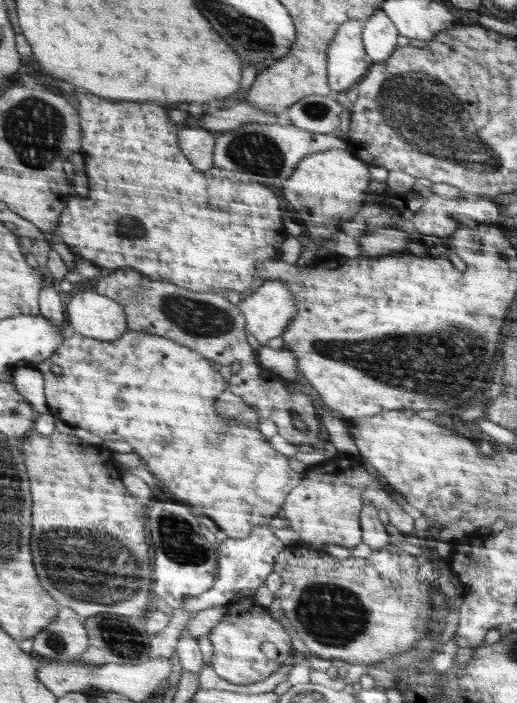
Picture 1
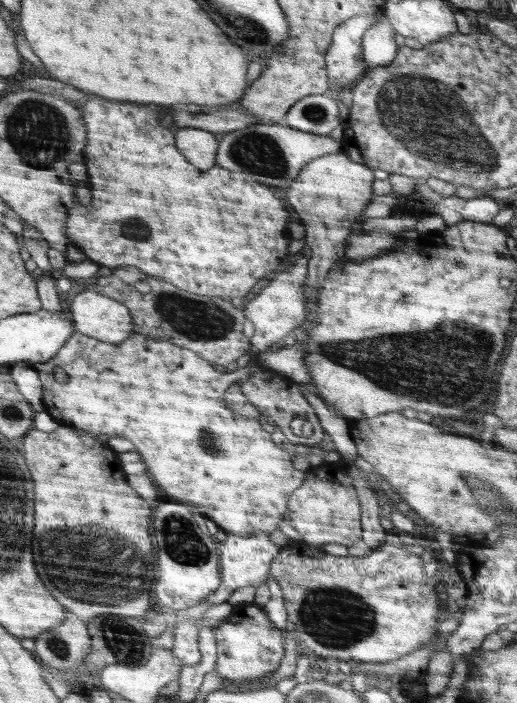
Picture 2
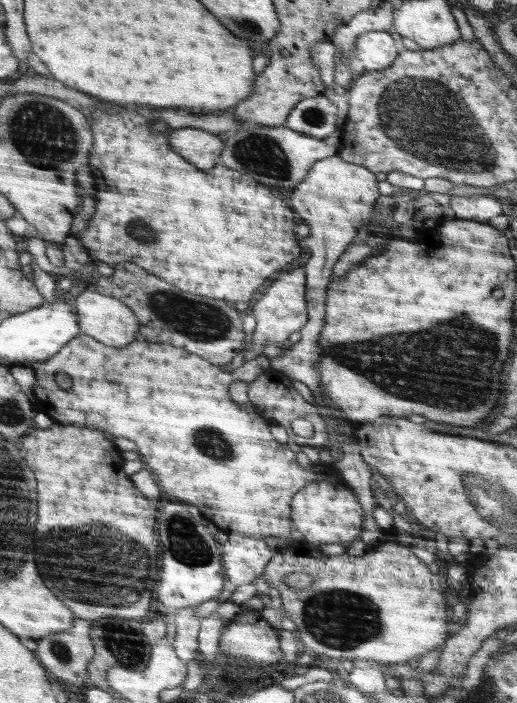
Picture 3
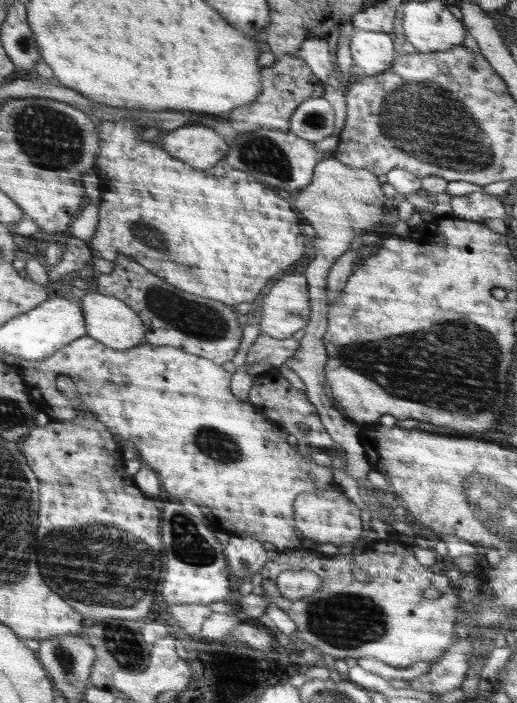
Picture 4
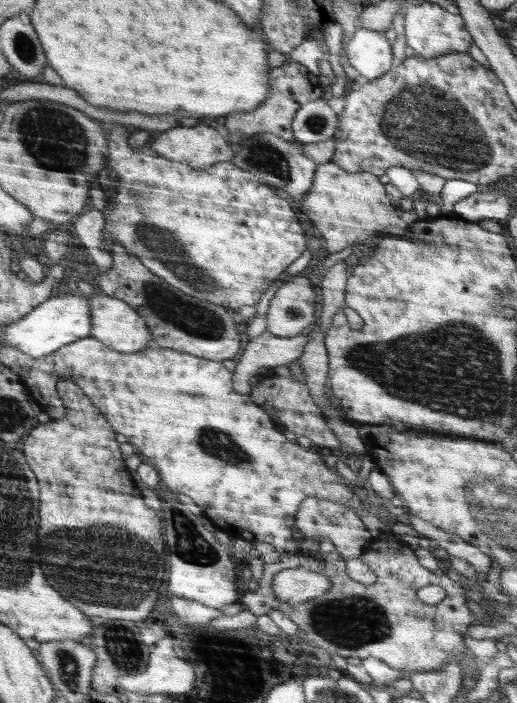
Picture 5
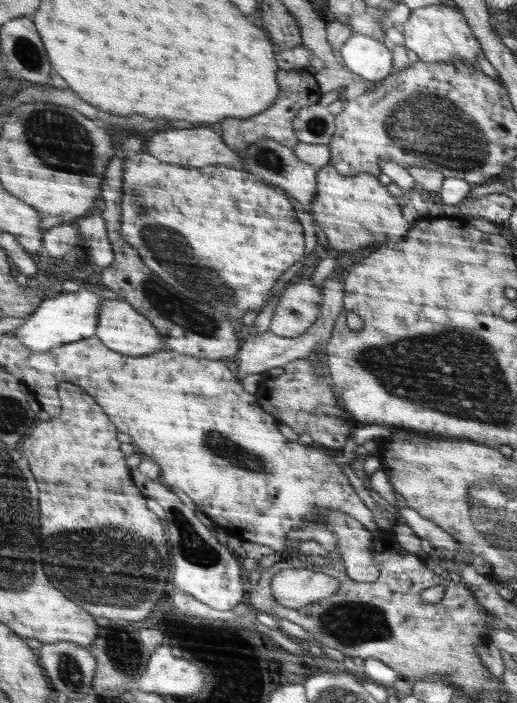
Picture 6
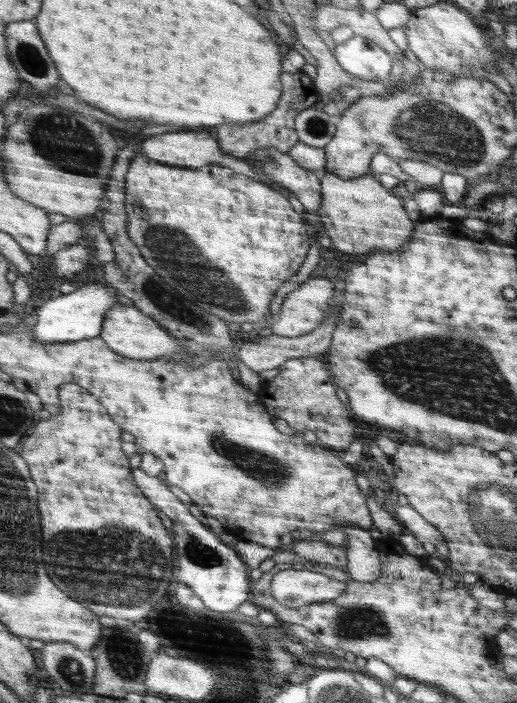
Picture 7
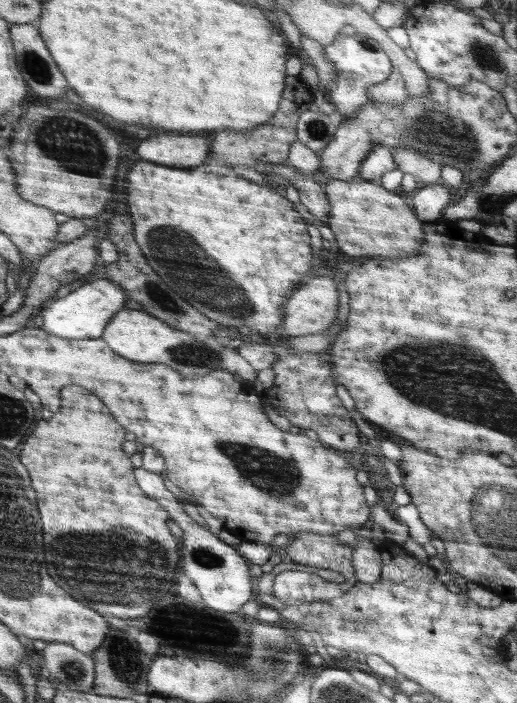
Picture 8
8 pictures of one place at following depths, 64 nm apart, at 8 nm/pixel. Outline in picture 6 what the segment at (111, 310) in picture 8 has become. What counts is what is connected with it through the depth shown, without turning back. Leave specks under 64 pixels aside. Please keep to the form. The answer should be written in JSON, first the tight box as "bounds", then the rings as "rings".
{"bounds":[10,289,104,352],"rings":[[[80,289],[76,292],[61,294],[55,298],[44,299],[39,308],[29,317],[24,324],[10,335],[20,338],[28,350],[35,352],[48,352],[56,346],[82,341],[95,336],[98,327],[98,314],[103,306],[104,298],[88,291]]]}

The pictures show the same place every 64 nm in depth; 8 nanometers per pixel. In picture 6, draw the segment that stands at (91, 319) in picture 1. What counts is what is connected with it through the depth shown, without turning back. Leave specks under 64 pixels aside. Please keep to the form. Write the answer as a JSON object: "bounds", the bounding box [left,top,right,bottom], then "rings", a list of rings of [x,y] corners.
{"bounds":[95,299,168,356],"rings":[[[104,299],[98,314],[98,327],[95,334],[107,347],[130,356],[140,356],[156,353],[160,349],[168,349],[164,336],[155,330],[155,326],[144,315],[131,305],[120,300]]]}

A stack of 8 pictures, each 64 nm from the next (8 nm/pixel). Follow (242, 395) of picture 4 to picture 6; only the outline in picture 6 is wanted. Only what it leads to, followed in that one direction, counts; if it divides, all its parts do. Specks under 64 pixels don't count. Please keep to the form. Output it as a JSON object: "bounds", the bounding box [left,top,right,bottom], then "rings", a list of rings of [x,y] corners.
{"bounds":[237,273,344,382],"rings":[[[332,273],[325,278],[322,286],[323,294],[325,295],[323,306],[321,307],[322,314],[315,325],[313,325],[311,329],[308,329],[306,333],[292,338],[286,338],[268,330],[259,333],[256,337],[252,338],[252,340],[244,341],[243,348],[240,349],[240,352],[237,354],[237,359],[239,359],[238,378],[240,378],[240,382],[242,382],[242,378],[246,378],[248,374],[265,373],[271,368],[286,367],[286,365],[293,360],[306,358],[310,353],[314,353],[318,347],[322,347],[322,349],[326,348],[326,341],[331,337],[335,321],[340,313],[342,313],[342,310],[344,310],[344,304],[342,304],[344,284],[340,281],[338,273],[336,273],[336,275]]]}

